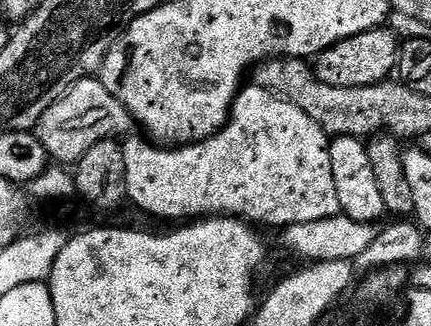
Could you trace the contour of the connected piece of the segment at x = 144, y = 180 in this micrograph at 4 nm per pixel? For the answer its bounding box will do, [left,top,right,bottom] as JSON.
[122,84,340,228]

